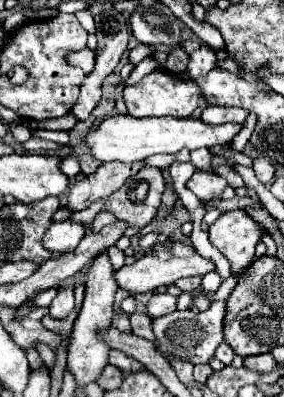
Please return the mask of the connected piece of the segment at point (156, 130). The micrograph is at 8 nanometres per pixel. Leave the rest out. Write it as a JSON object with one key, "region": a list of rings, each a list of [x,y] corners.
{"region":[[[114,115],[98,125],[96,131],[90,133],[88,145],[90,153],[100,161],[120,161],[120,163],[136,163],[144,161],[156,153],[178,153],[182,147],[198,149],[198,147],[216,147],[228,145],[234,135],[240,131],[240,125],[206,125],[200,119],[176,119],[176,117],[144,117],[134,119],[130,115]]]}

